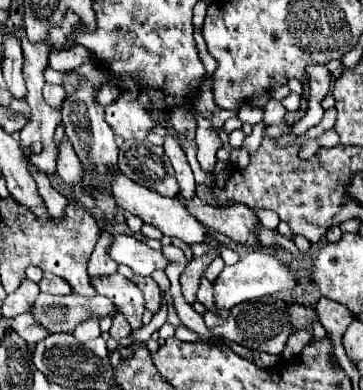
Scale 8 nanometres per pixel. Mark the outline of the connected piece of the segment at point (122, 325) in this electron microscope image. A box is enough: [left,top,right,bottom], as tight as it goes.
[109,312,131,338]

